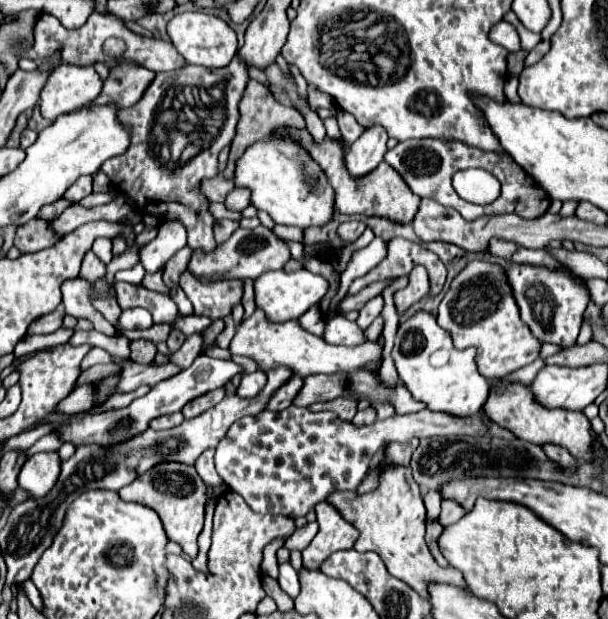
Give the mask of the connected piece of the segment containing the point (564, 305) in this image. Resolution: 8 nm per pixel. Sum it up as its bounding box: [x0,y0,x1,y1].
[506,264,590,348]

